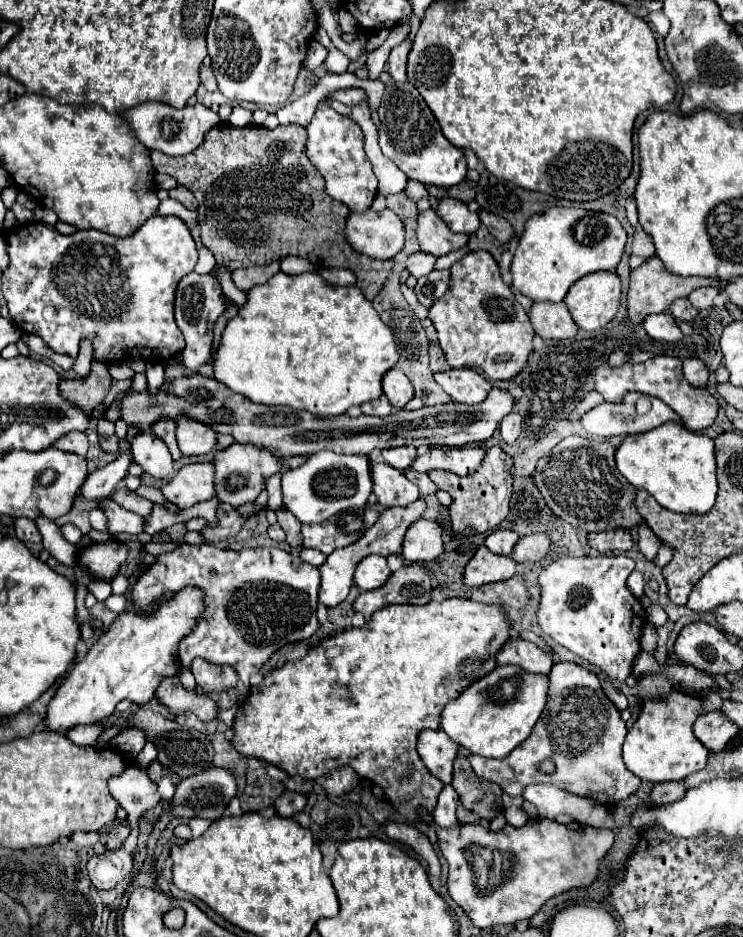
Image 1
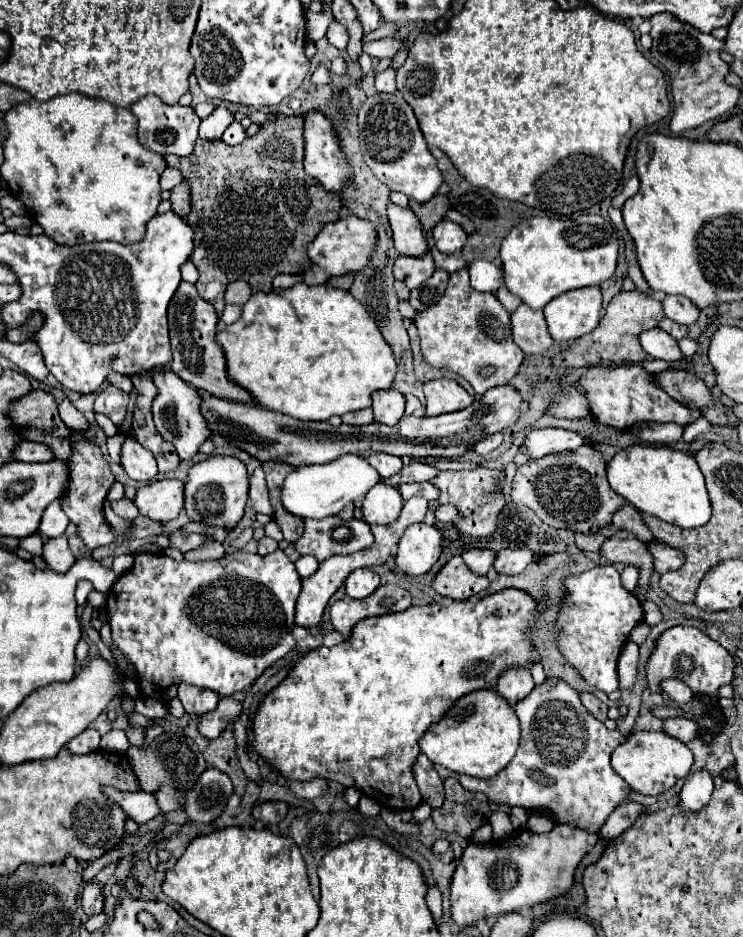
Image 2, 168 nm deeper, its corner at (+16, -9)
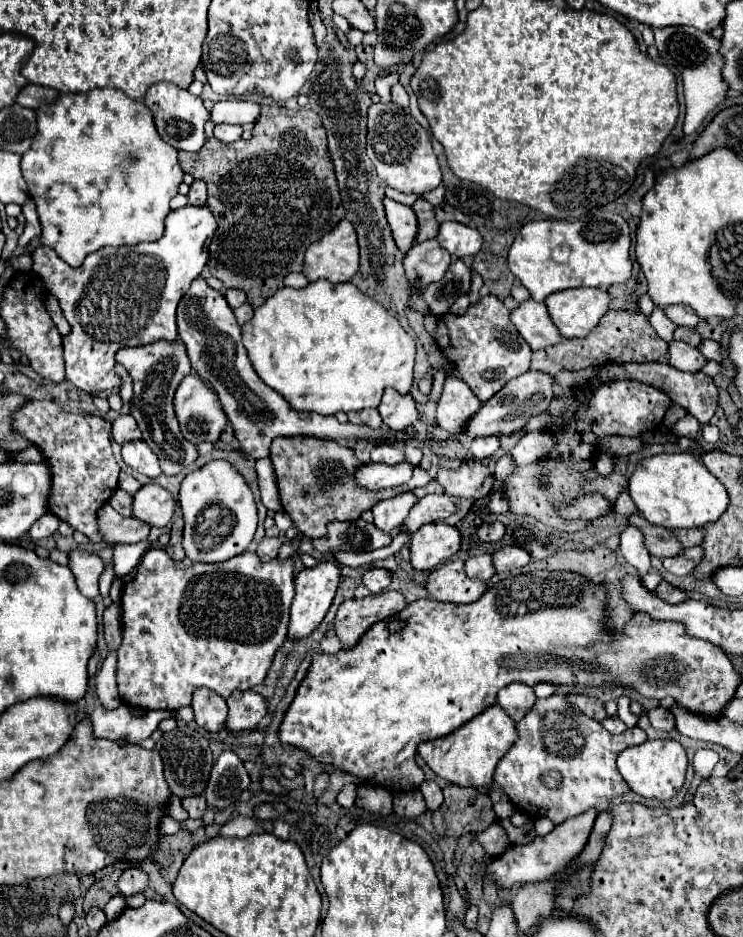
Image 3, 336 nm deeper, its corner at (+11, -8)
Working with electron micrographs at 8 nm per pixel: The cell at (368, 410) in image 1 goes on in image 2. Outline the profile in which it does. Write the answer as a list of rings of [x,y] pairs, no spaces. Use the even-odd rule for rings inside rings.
[[[364,408],[364,410],[356,410],[356,412],[348,412],[342,416],[342,422],[344,424],[350,424],[350,426],[366,426],[370,422],[374,422],[374,416],[372,416],[372,410],[370,408]]]

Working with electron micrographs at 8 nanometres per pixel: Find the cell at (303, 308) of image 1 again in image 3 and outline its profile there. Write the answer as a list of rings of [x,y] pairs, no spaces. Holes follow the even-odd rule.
[[[319,279],[315,283],[309,283],[303,289],[293,289],[293,287],[283,287],[279,289],[275,295],[267,297],[267,301],[255,309],[255,315],[251,321],[247,321],[241,327],[241,335],[243,335],[243,345],[247,349],[249,361],[253,365],[253,369],[257,371],[257,375],[261,377],[261,381],[265,385],[269,385],[271,389],[275,389],[277,393],[281,393],[287,403],[291,405],[291,409],[295,411],[305,411],[305,413],[319,413],[319,415],[335,415],[339,411],[349,413],[349,411],[361,411],[365,407],[377,407],[381,403],[381,395],[385,387],[393,387],[399,393],[409,393],[411,383],[413,383],[413,363],[415,363],[415,341],[405,333],[405,329],[399,325],[399,321],[385,309],[381,307],[377,301],[373,301],[371,297],[367,297],[365,293],[361,293],[353,283],[329,283],[325,279]]]

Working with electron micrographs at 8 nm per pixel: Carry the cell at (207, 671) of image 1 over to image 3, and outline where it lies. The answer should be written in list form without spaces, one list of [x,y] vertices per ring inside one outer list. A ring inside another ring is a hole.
[[[197,689],[197,693],[193,693],[191,707],[195,711],[195,721],[199,727],[207,731],[223,729],[227,717],[227,703],[221,695],[213,693],[211,689]]]

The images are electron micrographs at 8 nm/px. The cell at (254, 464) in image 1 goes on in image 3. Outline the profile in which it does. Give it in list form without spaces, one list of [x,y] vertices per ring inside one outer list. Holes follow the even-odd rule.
[[[225,459],[209,461],[189,473],[179,489],[179,507],[185,519],[183,547],[191,561],[217,563],[245,553],[257,529],[257,507],[245,477]]]

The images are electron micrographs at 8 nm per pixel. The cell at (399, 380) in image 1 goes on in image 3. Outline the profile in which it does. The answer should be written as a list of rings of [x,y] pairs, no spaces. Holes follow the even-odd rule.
[[[385,389],[379,413],[391,431],[405,431],[417,421],[415,401],[411,395],[401,395],[395,389]]]

